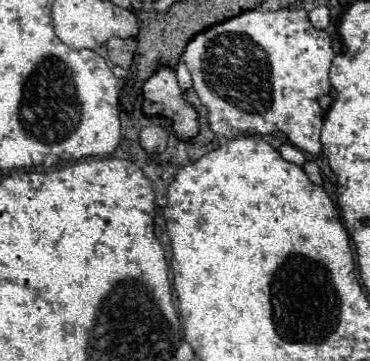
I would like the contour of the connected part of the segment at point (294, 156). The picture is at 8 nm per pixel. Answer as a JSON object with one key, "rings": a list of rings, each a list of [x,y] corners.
{"rings":[[[281,145],[279,147],[279,155],[289,161],[289,163],[295,163],[295,165],[303,165],[305,163],[305,155],[301,149],[293,147],[293,145]]]}

